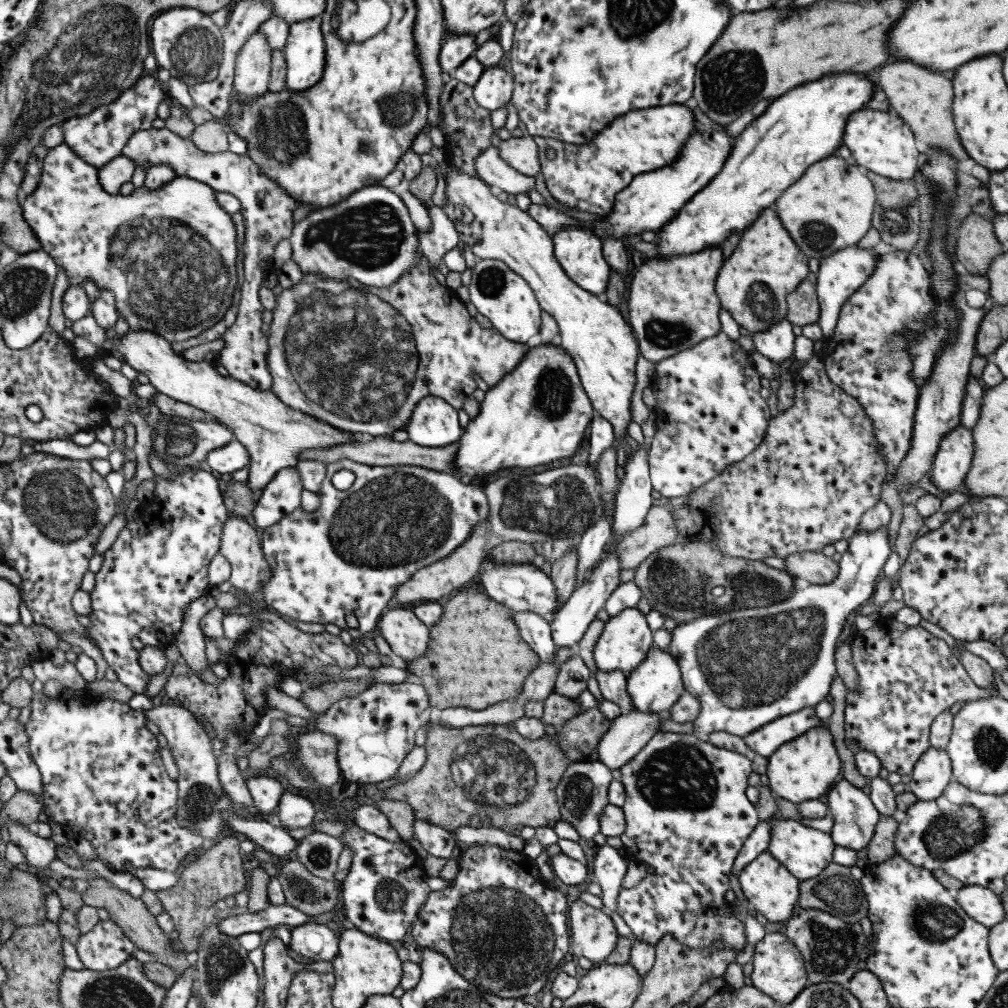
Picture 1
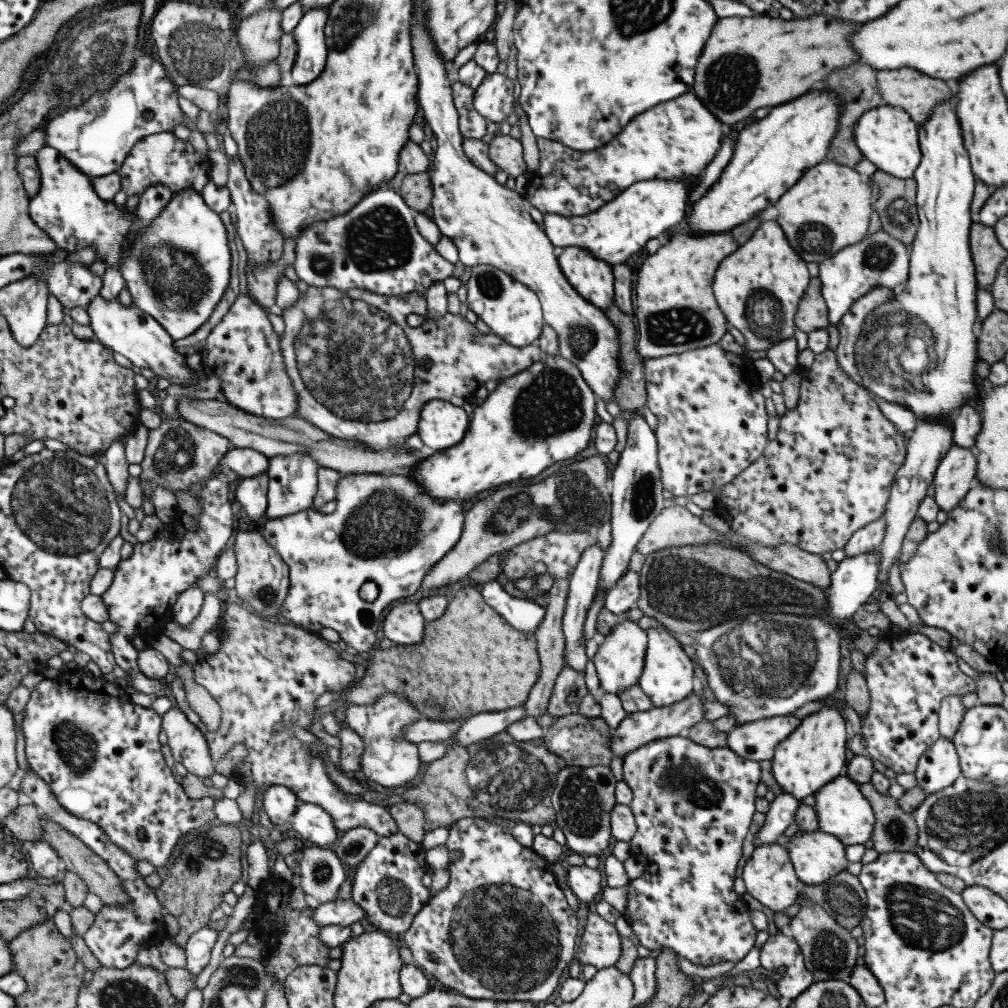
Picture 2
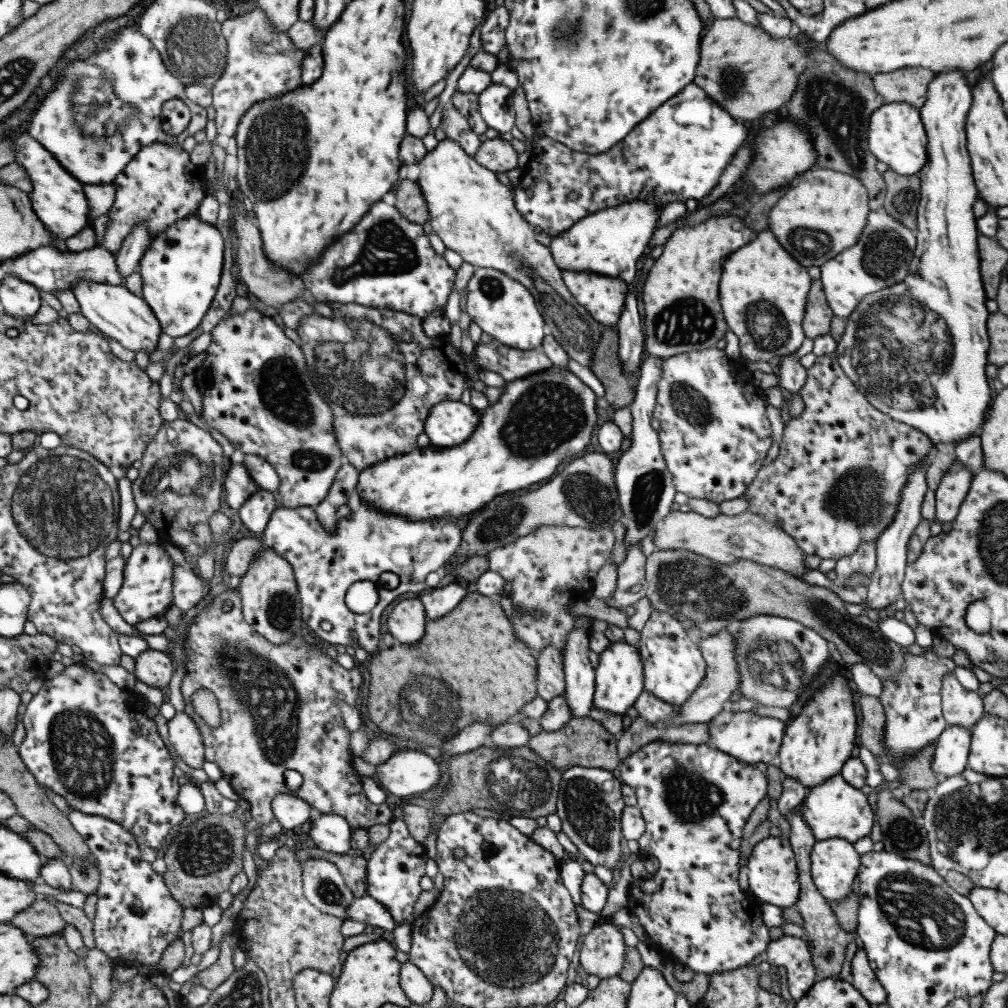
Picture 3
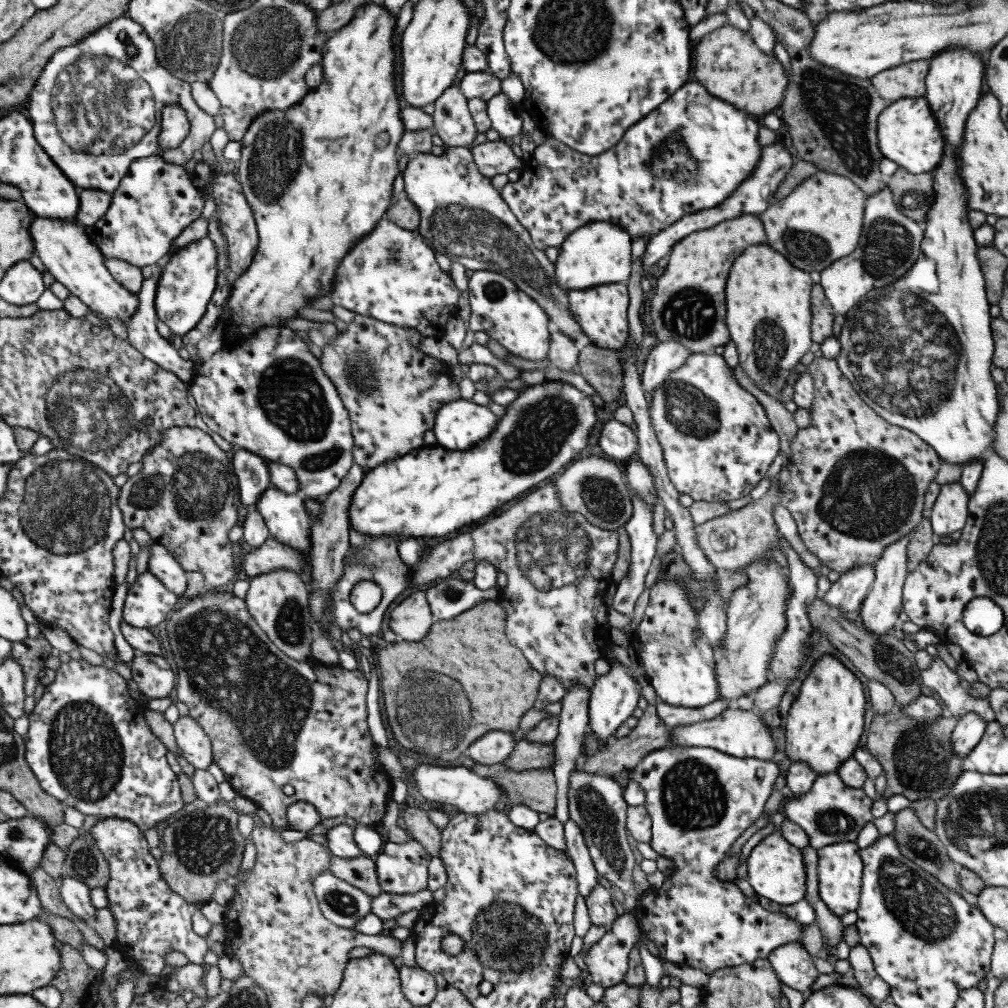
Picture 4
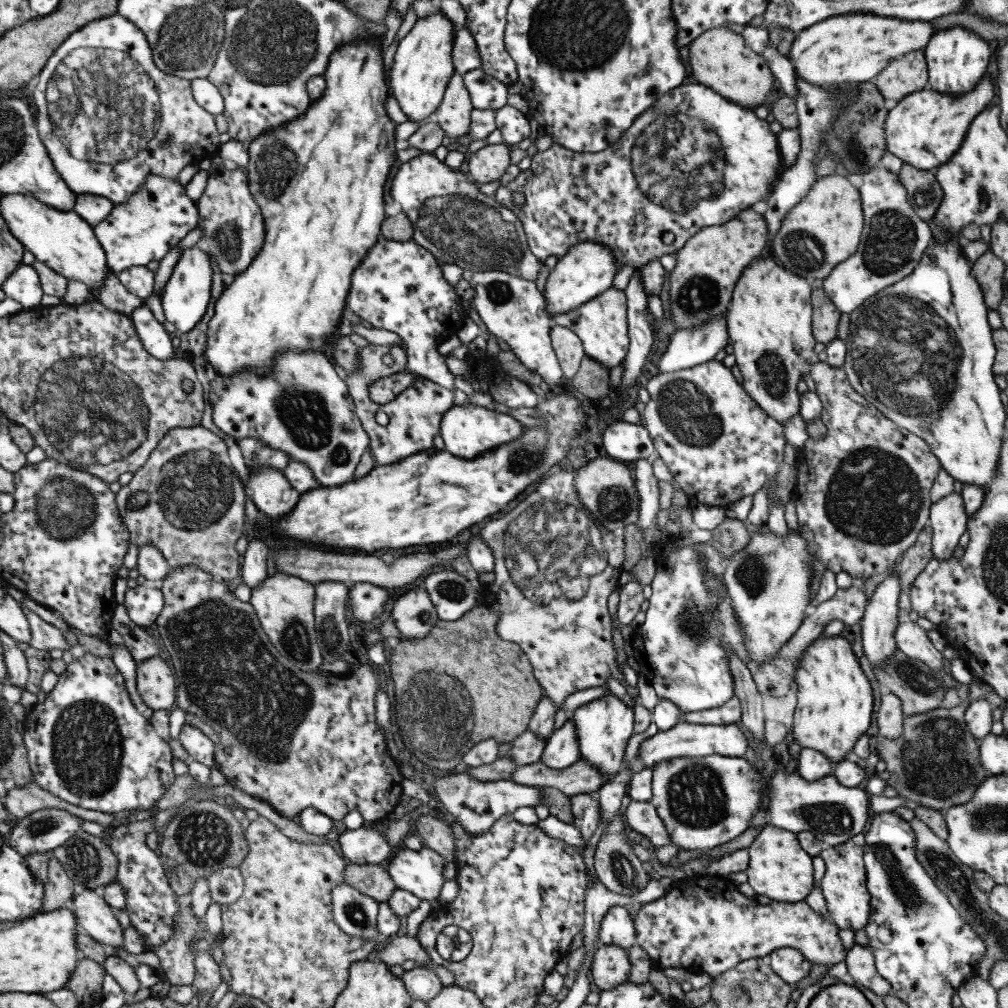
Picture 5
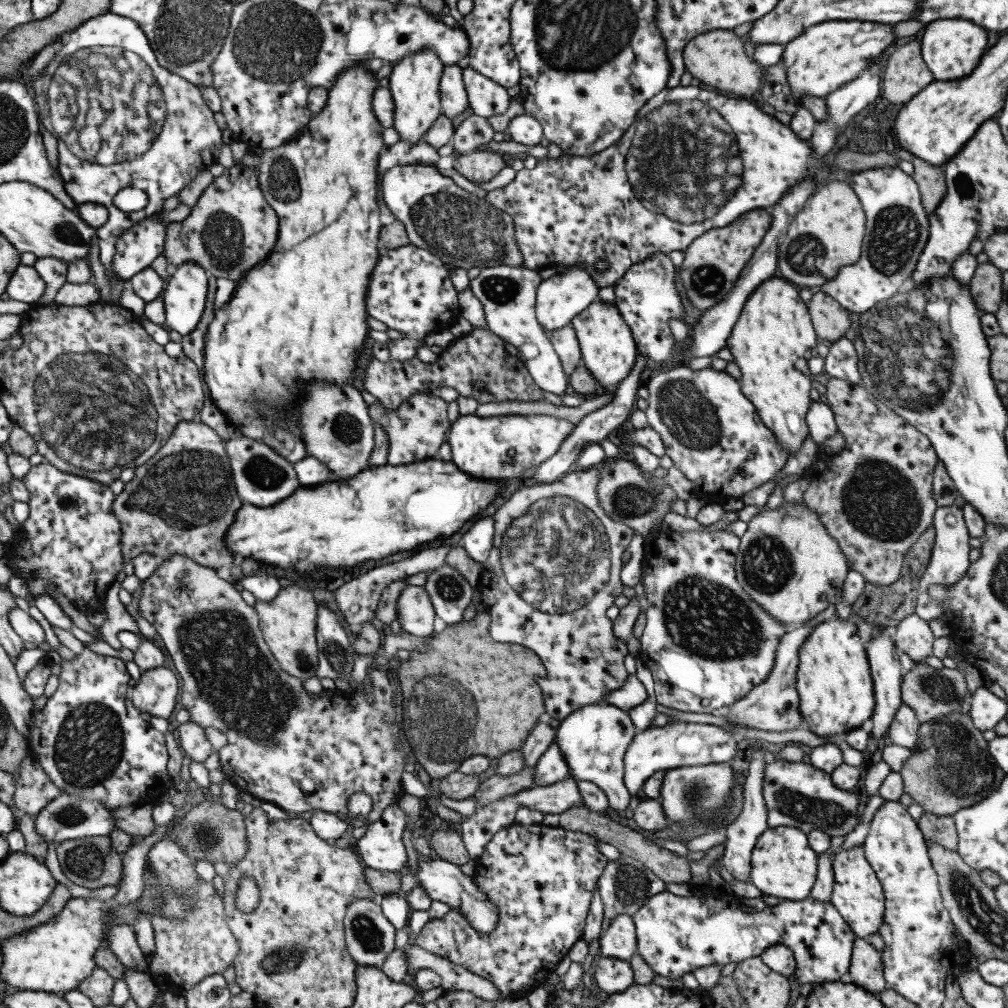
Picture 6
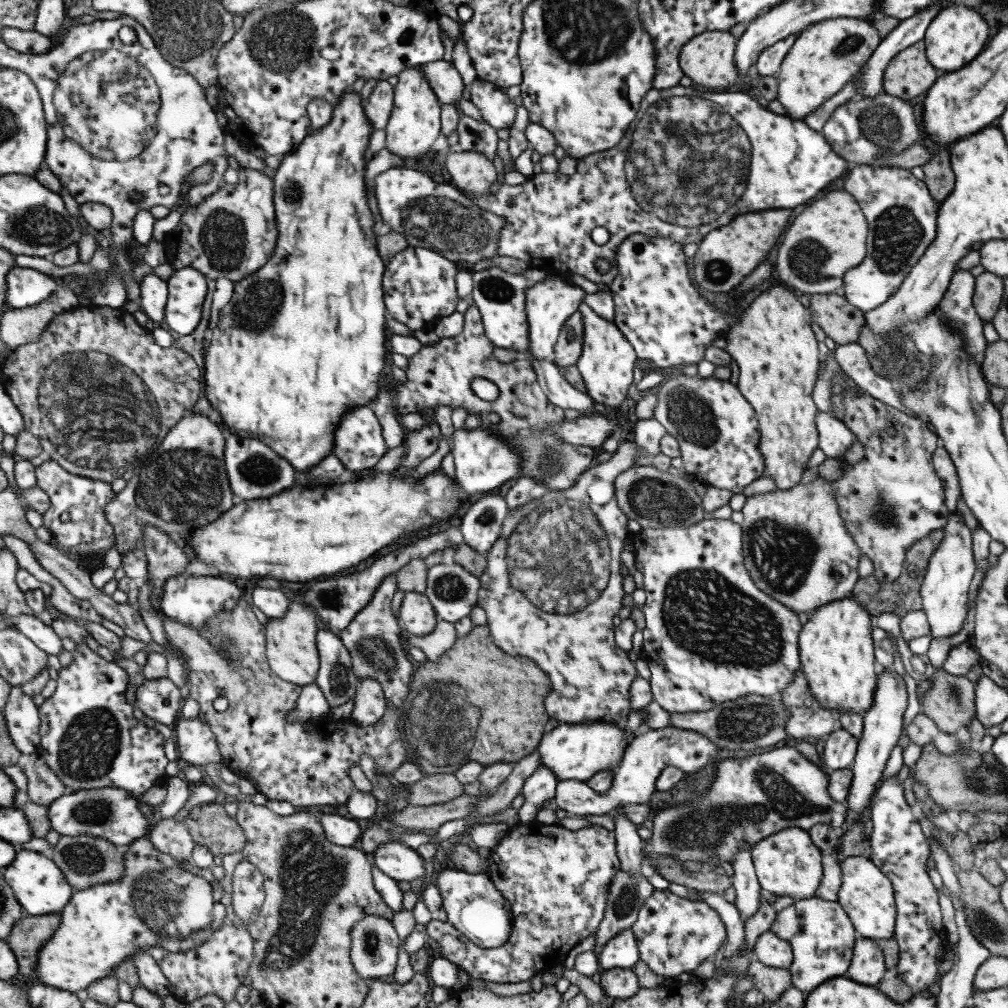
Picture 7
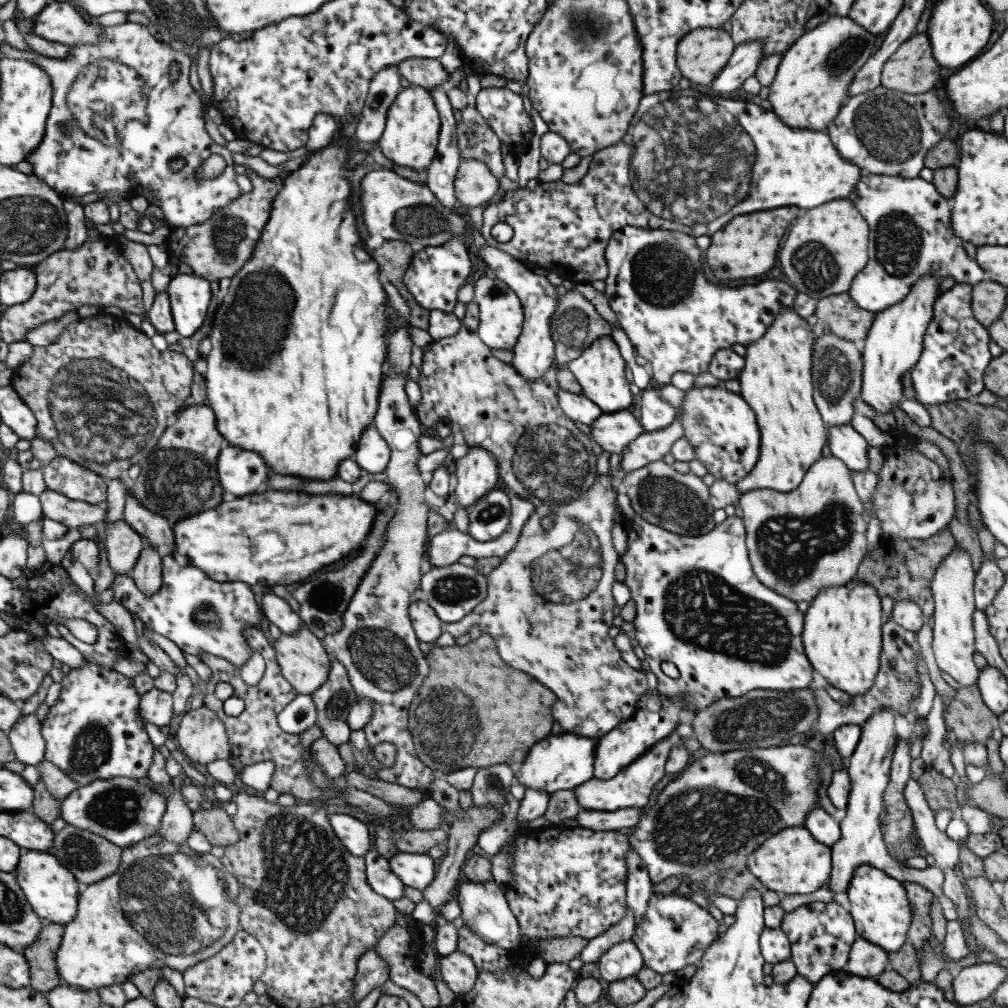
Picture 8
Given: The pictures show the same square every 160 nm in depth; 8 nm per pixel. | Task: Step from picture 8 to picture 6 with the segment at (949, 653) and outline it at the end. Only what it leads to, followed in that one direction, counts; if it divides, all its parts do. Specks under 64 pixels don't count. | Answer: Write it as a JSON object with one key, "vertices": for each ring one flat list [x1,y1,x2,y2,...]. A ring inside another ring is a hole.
{"vertices":[[954,504,944,507,937,507,932,516,931,527,934,529,934,543,930,552,930,560,927,567,921,574,921,578,917,582,918,595,914,613,922,620,933,620,944,616,945,608,942,602,935,602,928,595,929,585,941,585,948,587,960,580,960,576,971,566,968,555,968,530,962,517,962,509]]}

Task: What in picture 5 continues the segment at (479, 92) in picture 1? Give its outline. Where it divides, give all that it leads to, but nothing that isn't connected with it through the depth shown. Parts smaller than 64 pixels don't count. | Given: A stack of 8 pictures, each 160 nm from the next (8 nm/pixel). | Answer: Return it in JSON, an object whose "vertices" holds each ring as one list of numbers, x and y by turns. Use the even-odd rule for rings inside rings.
{"vertices":[[506,104,494,110,494,123,501,133,503,143,510,147,515,147,529,134,527,117,519,110]]}

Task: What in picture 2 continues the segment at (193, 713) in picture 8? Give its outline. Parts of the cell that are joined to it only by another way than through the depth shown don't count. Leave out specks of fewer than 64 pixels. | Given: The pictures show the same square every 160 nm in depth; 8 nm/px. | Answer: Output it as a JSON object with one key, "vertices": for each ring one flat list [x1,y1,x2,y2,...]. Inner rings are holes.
{"vertices":[[170,707,160,716,160,729,166,734,173,761,181,764,187,774,201,779,214,774,214,763,203,734,178,708]]}

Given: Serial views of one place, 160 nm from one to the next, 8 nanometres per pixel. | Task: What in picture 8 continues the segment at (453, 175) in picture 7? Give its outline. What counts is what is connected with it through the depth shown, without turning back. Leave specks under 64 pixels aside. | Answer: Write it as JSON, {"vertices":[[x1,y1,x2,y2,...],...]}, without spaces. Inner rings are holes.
{"vertices":[[475,159,459,161,452,187,458,207,462,210,487,205,495,199,500,189,498,179,483,162]]}

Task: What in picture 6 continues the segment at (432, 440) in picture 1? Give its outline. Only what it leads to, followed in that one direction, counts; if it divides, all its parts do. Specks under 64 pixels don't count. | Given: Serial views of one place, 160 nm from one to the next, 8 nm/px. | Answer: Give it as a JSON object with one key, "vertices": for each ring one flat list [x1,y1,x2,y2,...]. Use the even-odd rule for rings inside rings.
{"vertices":[[475,414,458,415,445,441,450,446,450,461,462,472,476,479,515,478,530,473,547,460,575,425,549,416,501,415,479,418]]}

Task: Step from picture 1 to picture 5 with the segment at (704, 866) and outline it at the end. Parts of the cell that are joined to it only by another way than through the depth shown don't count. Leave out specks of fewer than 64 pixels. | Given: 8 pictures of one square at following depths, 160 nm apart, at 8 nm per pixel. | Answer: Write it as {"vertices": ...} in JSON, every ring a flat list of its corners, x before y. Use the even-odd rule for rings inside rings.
{"vertices":[[742,757,668,758,650,768,651,798,671,845,683,851,707,851,736,838,749,827,763,804,763,770],[669,888,669,894,642,904,635,912,634,923,635,944,640,946,653,962,653,967,686,968,708,974,711,978,733,968,738,962,749,958,764,958,772,950,789,947,797,949,811,964,823,964,827,968,844,960,846,955,835,926,829,918,821,918,811,910,804,901,797,903,776,902,761,906,754,897,745,896,736,888,727,890,727,898,723,898,717,890,713,892,679,892]]}

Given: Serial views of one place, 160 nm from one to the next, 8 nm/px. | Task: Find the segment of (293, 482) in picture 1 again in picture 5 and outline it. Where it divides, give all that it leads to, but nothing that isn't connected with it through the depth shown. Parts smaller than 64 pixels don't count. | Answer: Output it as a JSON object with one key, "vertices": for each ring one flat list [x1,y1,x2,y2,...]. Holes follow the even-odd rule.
{"vertices":[[309,350,309,352,285,352,285,354,279,354,279,356,275,358,275,364,272,365,272,369,269,369,266,375,261,376,249,369,243,369,242,371,230,374,229,377,222,377,218,375,209,364,206,364,204,376,207,379,207,384,209,384,207,402,209,402,213,425,215,425,219,431,225,433,227,437,236,440,256,438,265,446,273,450,280,450,288,456,289,460,298,460,305,466,308,466,308,469,311,471,319,487,339,486,353,480,353,471,355,470,359,457,368,448,367,433,363,431,363,427,361,427,361,423,359,423,359,419,357,419,357,415,355,415,355,405,346,389,344,381,333,371,332,364,327,355,321,354,320,352,313,352,313,350]]}

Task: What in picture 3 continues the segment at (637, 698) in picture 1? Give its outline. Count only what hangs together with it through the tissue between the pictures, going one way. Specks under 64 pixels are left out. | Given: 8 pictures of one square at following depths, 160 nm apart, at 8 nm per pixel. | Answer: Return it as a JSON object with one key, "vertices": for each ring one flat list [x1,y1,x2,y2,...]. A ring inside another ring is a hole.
{"vertices":[[653,610,641,628,637,640,643,671,642,686,655,698,667,704,680,705,700,684,706,669,705,661,684,628,670,614]]}

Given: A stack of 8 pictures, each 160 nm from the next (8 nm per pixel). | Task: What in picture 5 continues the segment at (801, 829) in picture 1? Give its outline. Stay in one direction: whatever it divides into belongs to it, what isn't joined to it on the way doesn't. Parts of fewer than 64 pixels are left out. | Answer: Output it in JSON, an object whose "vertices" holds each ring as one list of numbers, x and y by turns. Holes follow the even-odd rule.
{"vertices":[[857,834,846,842,818,852,825,866,820,880,821,894,825,901,829,920,839,929,856,931,862,929,869,920,871,898,866,889,865,869,862,861,864,835]]}

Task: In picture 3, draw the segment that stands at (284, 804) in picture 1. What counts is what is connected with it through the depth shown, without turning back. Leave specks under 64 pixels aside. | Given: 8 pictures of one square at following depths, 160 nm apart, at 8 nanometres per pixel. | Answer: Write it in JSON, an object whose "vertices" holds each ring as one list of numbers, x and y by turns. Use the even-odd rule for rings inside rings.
{"vertices":[[319,814,309,821,309,839,321,851,334,854,350,854,353,852,351,845,351,828,341,816,333,814]]}

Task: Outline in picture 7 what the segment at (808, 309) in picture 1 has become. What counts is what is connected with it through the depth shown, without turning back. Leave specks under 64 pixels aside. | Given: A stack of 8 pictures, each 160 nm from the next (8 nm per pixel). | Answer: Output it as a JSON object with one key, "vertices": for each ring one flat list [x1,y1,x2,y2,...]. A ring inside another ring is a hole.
{"vertices":[[840,292,811,295,808,312,810,321,815,322,835,346,855,343,863,324,866,324,864,314,849,305]]}

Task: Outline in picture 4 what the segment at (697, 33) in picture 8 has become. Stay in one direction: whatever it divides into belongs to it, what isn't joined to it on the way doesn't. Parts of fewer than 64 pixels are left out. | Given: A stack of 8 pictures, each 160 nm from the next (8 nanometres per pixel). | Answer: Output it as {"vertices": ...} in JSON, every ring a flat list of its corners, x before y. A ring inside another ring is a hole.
{"vertices":[[726,22,695,41,691,55,691,76,715,98,721,98,751,116,779,109,777,106,780,106,787,86,786,72,773,55,761,52,746,32]]}

